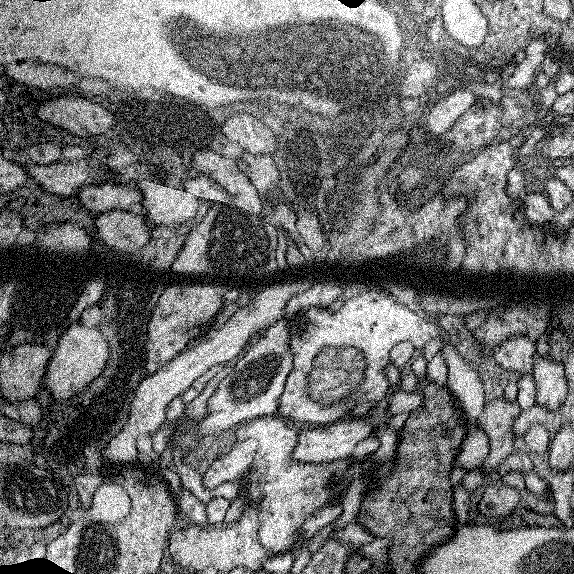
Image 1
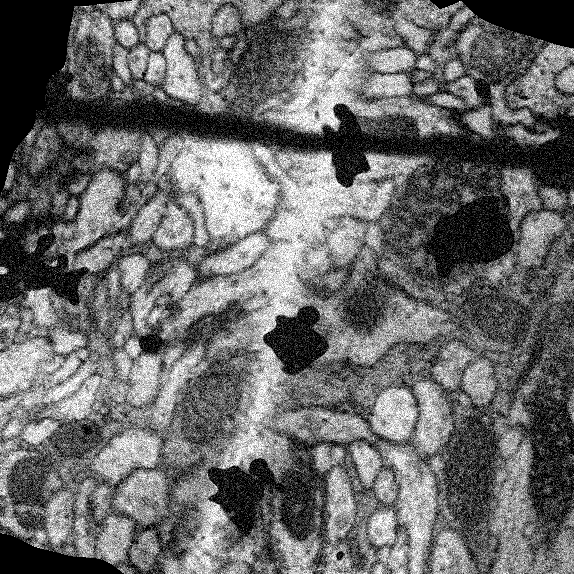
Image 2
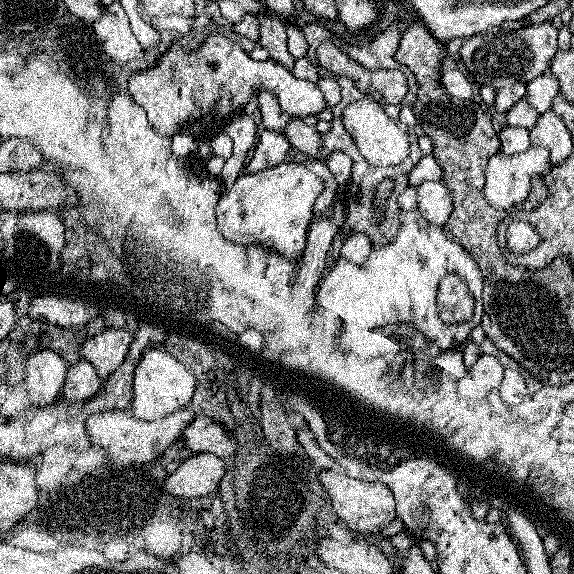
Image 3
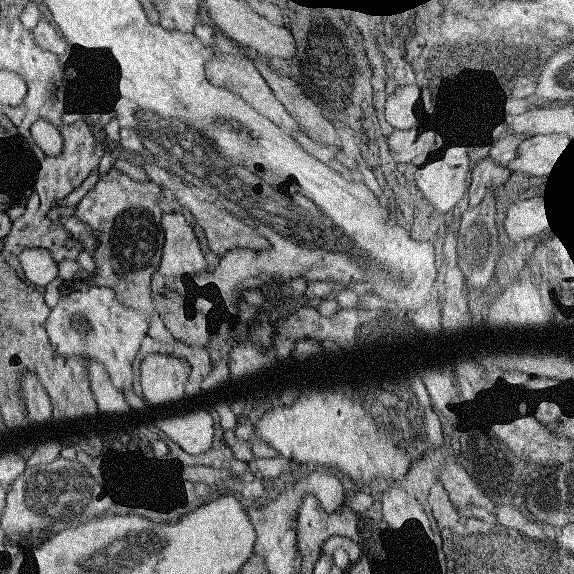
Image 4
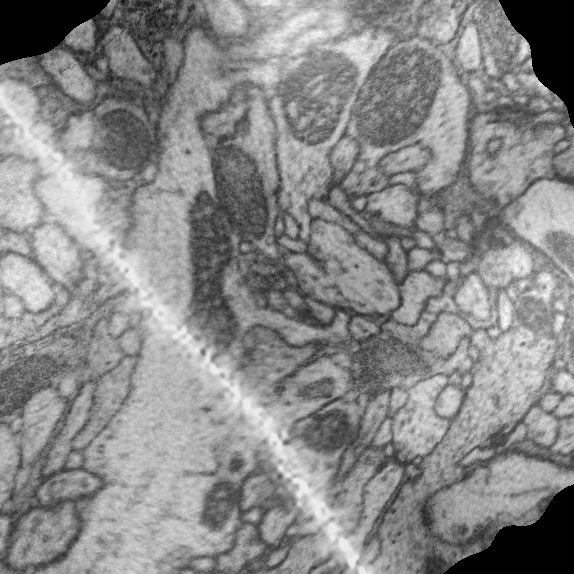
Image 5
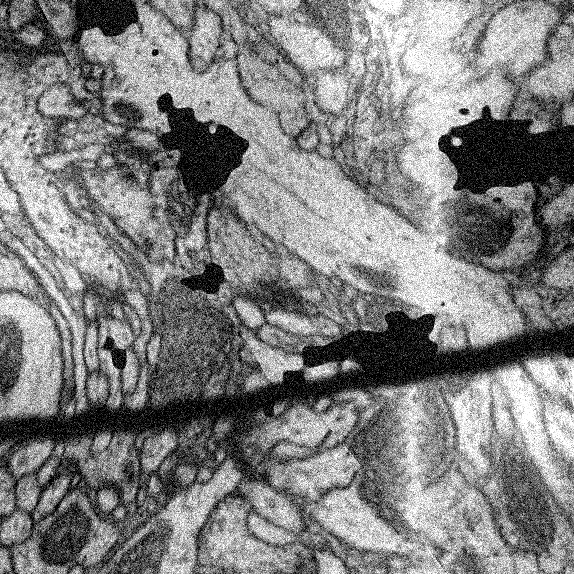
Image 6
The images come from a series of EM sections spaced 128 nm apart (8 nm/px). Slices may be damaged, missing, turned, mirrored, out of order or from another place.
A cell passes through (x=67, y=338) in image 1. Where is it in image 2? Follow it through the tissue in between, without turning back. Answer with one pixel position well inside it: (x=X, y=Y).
(x=140, y=447)

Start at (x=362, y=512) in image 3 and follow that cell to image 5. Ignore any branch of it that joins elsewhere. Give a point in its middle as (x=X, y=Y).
(x=113, y=388)

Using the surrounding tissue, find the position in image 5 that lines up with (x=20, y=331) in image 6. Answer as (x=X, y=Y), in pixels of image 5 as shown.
(x=436, y=521)

